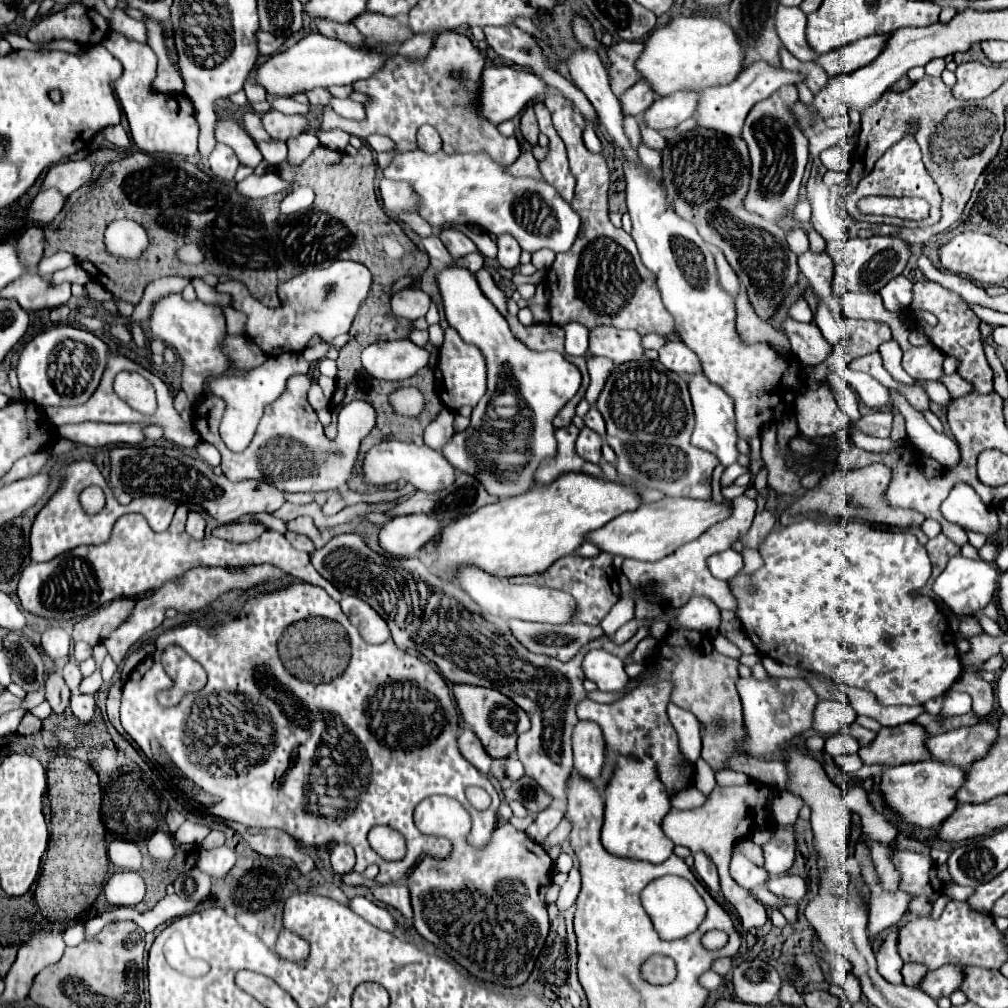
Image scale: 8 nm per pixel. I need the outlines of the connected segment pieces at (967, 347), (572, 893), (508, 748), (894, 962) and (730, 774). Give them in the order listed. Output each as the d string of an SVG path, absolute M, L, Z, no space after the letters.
M922 279L913 286L913 299L910 305L911 309L923 309L931 311L933 315L937 315L939 323L937 327L929 327L925 323L917 321L919 329L925 329L931 337L931 343L941 349L945 355L957 357L959 365L957 365L957 373L971 381L975 385L977 393L991 393L993 391L993 371L985 359L983 353L983 345L981 345L981 335L979 335L979 317L971 311L971 307L955 293L947 291L940 287L939 284L933 283L927 279Z
M571 869L569 871L569 879L567 883L561 887L559 891L559 899L557 899L557 907L563 911L563 909L569 909L575 901L577 901L577 895L581 891L581 875L579 875L579 869Z
M455 683L453 695L457 699L457 707L461 711L461 717L473 729L473 733L481 739L481 743L485 745L485 751L495 759L509 757L515 751L517 737L531 727L529 715L519 705L515 705L509 697L505 697L503 693L499 693L495 689Z
M889 933L887 941L881 945L881 951L877 953L877 971L889 983L901 983L903 981L903 977L901 977L903 961L901 961L901 957L893 945L895 939L897 939L897 933Z
M727 769L717 771L715 773L715 779L717 779L717 783L721 787L725 787L725 785L745 785L745 783L751 783L751 779L745 773L735 773L735 771L727 771Z

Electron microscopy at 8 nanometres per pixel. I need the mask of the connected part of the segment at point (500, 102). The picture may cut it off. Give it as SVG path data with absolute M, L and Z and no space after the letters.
M499 65L499 67L487 67L483 73L483 97L481 97L481 111L489 117L489 121L493 123L503 123L507 119L513 119L515 115L519 115L525 105L539 97L539 95L551 95L553 89L549 85L545 85L543 79L539 79L533 73L525 73L525 71L517 71L509 65Z

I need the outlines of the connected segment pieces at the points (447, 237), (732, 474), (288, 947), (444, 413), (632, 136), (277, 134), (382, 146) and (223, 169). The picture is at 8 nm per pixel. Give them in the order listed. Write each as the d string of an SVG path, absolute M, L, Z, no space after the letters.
M457 229L441 231L441 233L439 233L439 239L441 239L443 245L447 247L447 251L451 253L453 261L457 261L457 259L461 259L461 257L465 257L465 255L477 251L475 243L473 243L465 233L461 233L461 231L457 231Z
M731 465L731 467L727 467L725 471L723 471L723 475L721 475L721 487L729 487L739 475L743 475L743 473L747 473L747 467L741 467L741 465Z
M281 929L277 945L275 945L275 951L281 957L285 957L285 959L291 959L291 961L297 959L297 961L301 961L301 959L305 959L309 955L309 943L303 937L295 935L293 931Z
M446 407L425 427L425 445L429 445L431 449L441 449L445 445L445 441L449 441L449 437L454 435L453 428L455 414Z
M630 115L624 116L624 129L631 147L637 151L641 143L641 134L636 118Z
M269 111L261 117L265 131L273 139L283 139L287 141L289 137L299 135L307 127L307 119L301 115L283 115L279 111Z
M369 135L365 139L365 143L373 149L373 151L385 151L385 149L393 149L393 141L389 141L387 137L381 137L381 135Z
M217 143L215 149L209 155L209 167L217 177L221 177L225 181L231 181L237 167L239 167L239 159L237 159L237 155L233 153L231 147L227 147L223 143Z

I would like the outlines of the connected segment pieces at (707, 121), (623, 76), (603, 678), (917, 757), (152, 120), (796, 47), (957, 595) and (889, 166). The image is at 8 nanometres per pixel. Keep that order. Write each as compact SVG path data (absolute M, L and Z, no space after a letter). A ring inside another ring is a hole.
M765 61L751 63L749 67L745 67L741 71L741 75L733 83L717 85L717 87L709 87L709 89L701 91L701 105L697 109L697 121L701 127L717 129L725 135L737 137L737 135L741 135L743 121L755 103L763 101L765 97L769 97L771 93L775 93L779 87L783 87L787 83L803 83L803 81L805 81L803 73L789 71L785 67L773 67Z
M621 41L607 49L609 65L611 65L609 81L617 97L639 81L639 71L635 67L635 61L639 59L643 49L645 45L641 41Z
M595 649L589 655L585 655L583 671L585 671L585 677L597 683L601 691L623 693L629 685L629 677L623 669L623 661L601 649Z
M919 723L881 727L877 739L871 745L861 747L861 759L865 761L865 765L901 765L911 761L923 761L931 757L927 749L927 737L929 733Z
M107 33L101 41L123 65L123 75L115 81L117 99L125 111L131 137L135 145L145 153L171 153L181 157L193 157L197 151L197 135L199 127L195 121L195 109L191 101L185 101L185 95L159 95L151 93L155 75L157 75L157 55L145 43L137 43L127 39L121 33Z
M781 7L777 9L777 33L785 49L799 61L817 61L817 53L811 49L807 35L807 17L799 7Z
M955 555L949 559L945 571L937 577L933 591L945 601L945 605L955 613L955 615L979 615L981 609L995 597L997 593L997 577L999 571L985 563L985 561L973 561L963 555Z
M913 131L907 133L901 141L897 141L895 145L891 145L885 155L877 161L873 173L869 173L853 193L847 195L847 211L851 213L853 219L857 221L871 221L871 223L891 223L891 225L911 225L911 227L925 227L925 225L933 225L939 221L939 207L941 207L941 195L937 193L937 185L933 185L933 179L929 177L923 161L921 161L921 151L919 151L919 145L913 137ZM867 195L895 195L895 197L921 197L921 199L927 199L927 203L931 205L931 217L925 217L925 219L919 219L919 221L909 221L909 219L893 219L893 217L873 217L873 215L861 215L857 211L857 201L861 197L867 197Z

